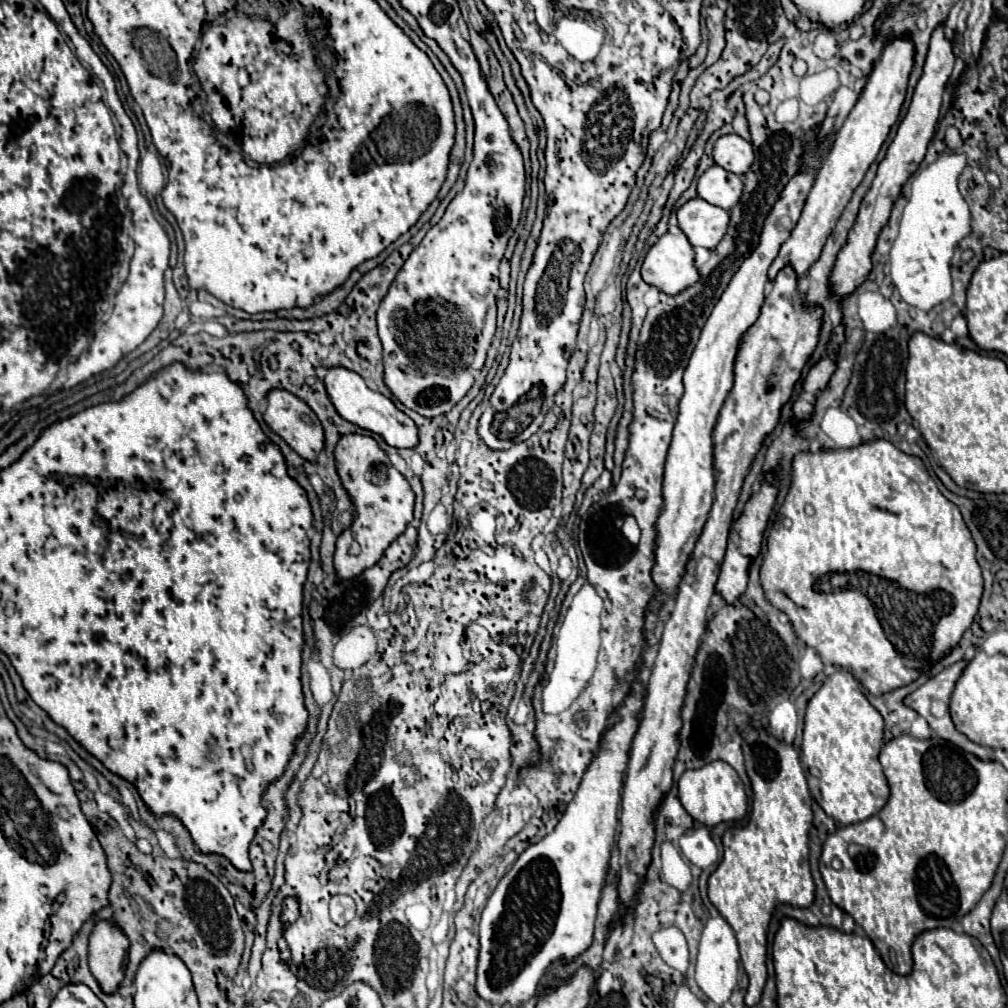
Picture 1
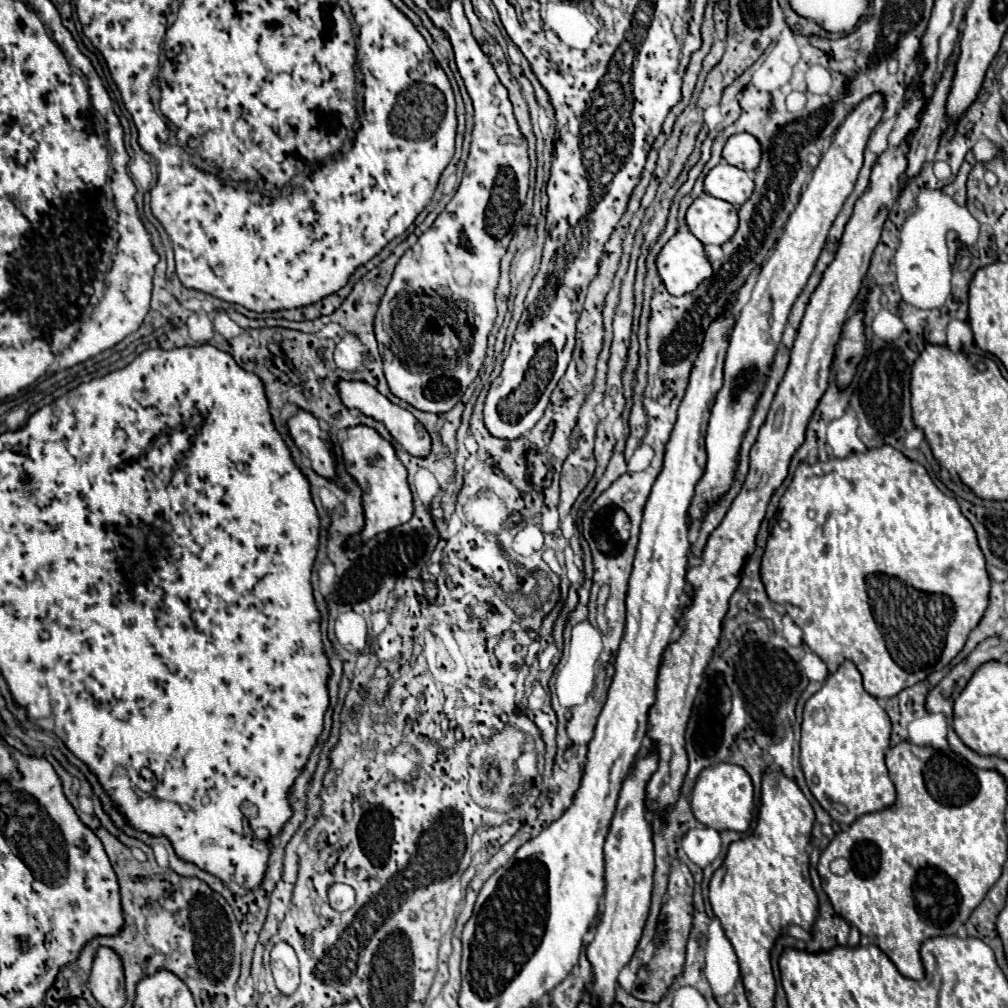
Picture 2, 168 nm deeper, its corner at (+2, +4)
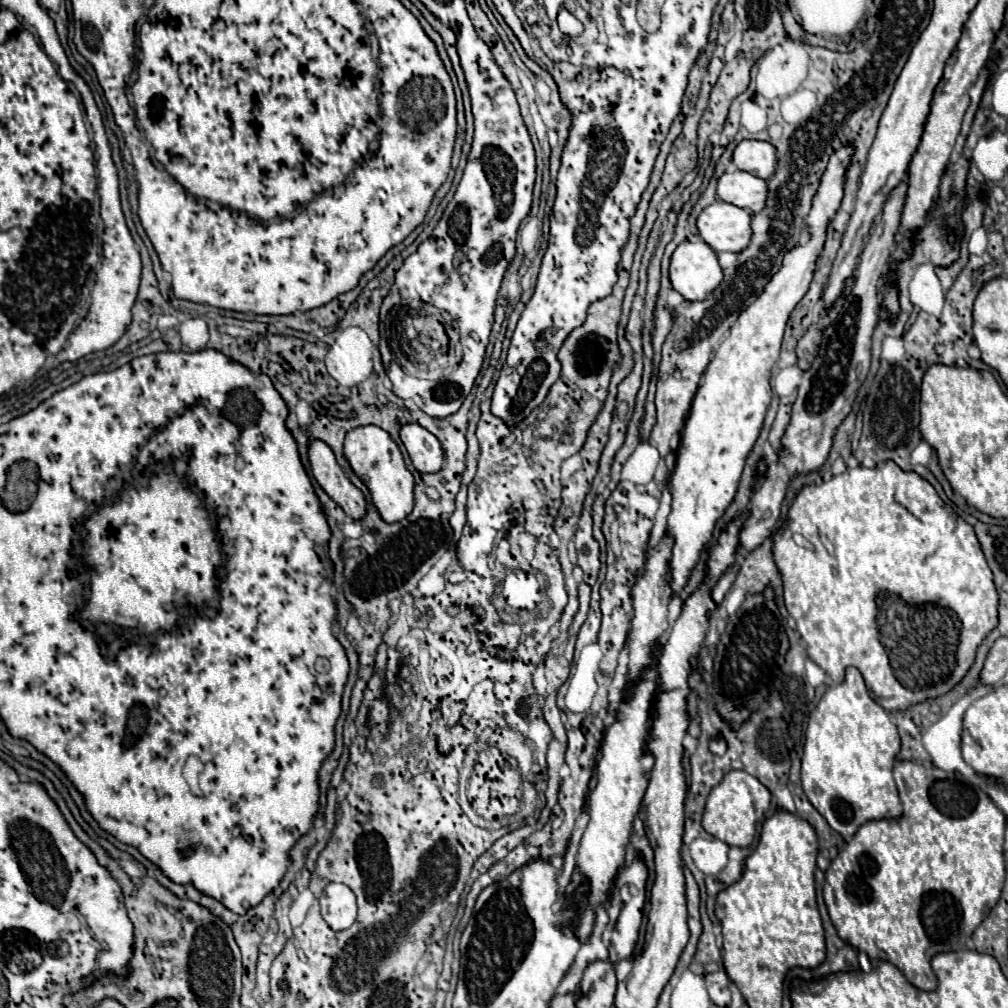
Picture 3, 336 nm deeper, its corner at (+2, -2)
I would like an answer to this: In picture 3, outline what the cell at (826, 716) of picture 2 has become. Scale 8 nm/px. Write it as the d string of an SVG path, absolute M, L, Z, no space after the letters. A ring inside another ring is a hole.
M848 667L844 683L828 687L810 715L802 757L802 789L828 825L844 839L850 839L866 821L902 815L892 777L898 751L900 735L896 725L870 697L862 673L856 667Z

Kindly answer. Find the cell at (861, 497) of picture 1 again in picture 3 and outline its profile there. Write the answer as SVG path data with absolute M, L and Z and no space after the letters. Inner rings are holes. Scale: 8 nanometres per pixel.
M888 461L884 467L876 467L876 469L852 467L840 475L834 475L830 481L824 481L822 485L804 487L796 495L796 499L788 511L786 527L774 535L774 559L782 573L786 609L788 609L790 617L796 621L796 629L808 647L808 657L816 665L820 665L826 671L826 675L832 677L834 683L844 681L846 667L850 667L850 665L858 667L866 681L870 695L886 711L908 709L910 705L922 703L926 699L936 699L936 697L942 697L948 691L952 691L962 681L962 677L968 673L968 669L972 667L982 639L998 625L998 597L996 597L996 587L992 581L992 571L986 563L986 557L980 549L980 543L974 535L972 525L968 525L964 519L948 513L944 509L944 501L940 499L936 489L926 479L922 479L916 473L902 471L894 461ZM822 539L828 539L832 543L832 547L834 547L832 555L828 553Z

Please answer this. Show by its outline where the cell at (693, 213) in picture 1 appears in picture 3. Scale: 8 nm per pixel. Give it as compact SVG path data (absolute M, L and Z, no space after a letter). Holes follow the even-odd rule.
M714 201L698 217L698 231L714 251L744 251L752 239L752 215L736 205Z

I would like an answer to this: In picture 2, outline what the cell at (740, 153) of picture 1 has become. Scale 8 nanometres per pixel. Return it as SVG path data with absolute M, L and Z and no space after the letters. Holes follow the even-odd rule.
M736 133L726 141L722 159L734 167L752 173L760 163L760 143L750 133Z

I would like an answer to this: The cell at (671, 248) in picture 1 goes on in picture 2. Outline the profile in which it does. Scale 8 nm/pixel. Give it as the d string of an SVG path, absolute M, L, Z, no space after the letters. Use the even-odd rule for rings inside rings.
M680 225L666 241L656 257L658 275L670 295L684 295L694 291L708 275L712 275L710 261L704 255L704 245Z

